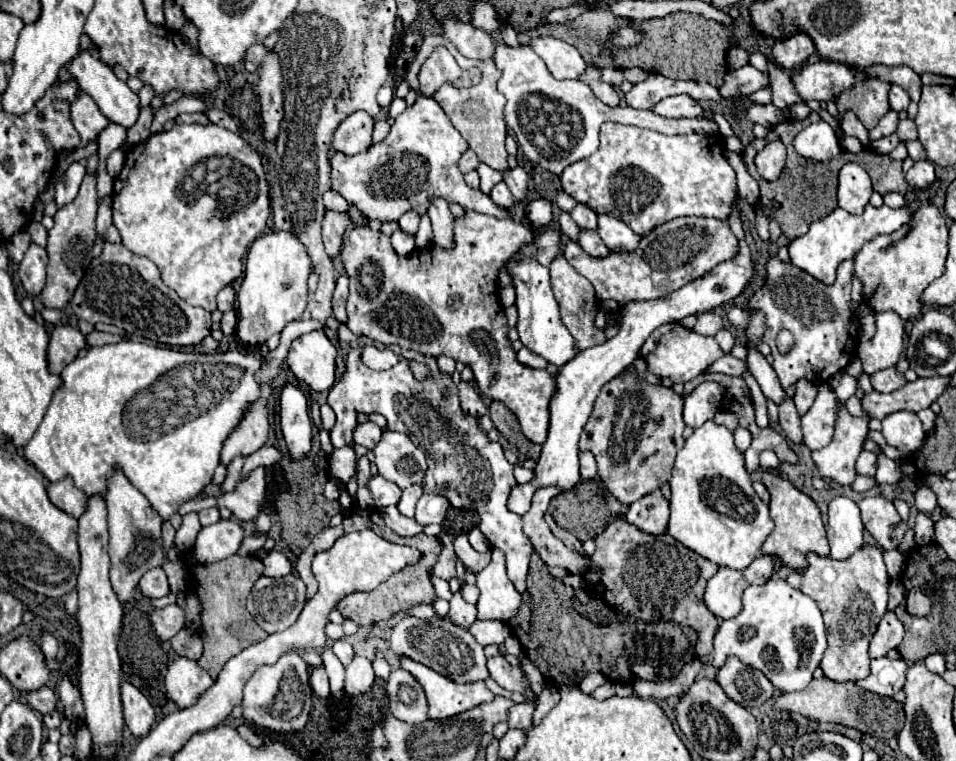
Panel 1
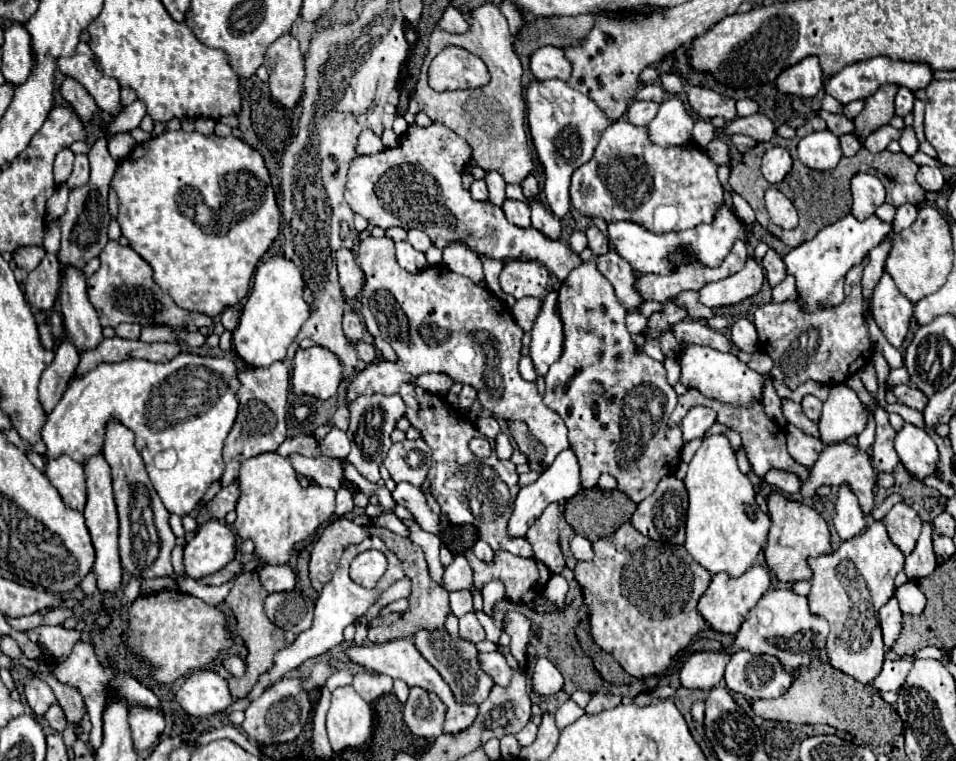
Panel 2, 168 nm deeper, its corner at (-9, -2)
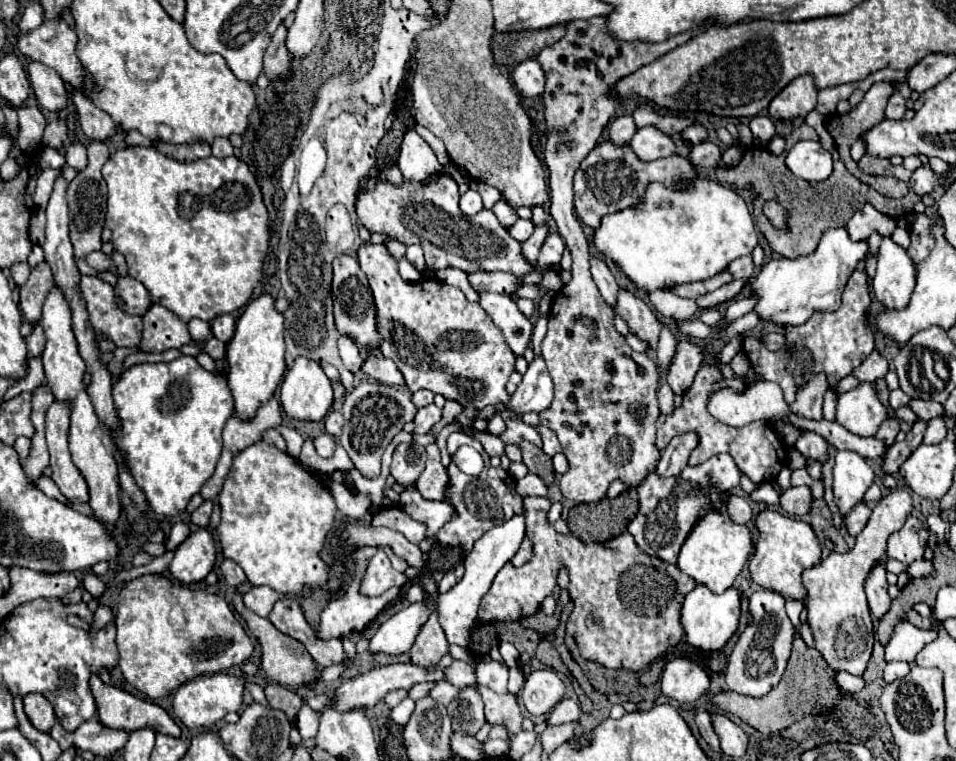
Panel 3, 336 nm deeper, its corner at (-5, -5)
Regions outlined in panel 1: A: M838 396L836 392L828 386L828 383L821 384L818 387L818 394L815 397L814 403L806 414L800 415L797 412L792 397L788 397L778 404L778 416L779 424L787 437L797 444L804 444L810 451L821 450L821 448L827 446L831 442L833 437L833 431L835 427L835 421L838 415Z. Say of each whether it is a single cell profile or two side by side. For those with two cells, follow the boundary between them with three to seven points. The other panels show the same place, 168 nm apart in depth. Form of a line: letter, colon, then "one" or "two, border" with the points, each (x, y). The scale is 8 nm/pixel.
A: two, border (800, 415), (799, 426), (803, 442)

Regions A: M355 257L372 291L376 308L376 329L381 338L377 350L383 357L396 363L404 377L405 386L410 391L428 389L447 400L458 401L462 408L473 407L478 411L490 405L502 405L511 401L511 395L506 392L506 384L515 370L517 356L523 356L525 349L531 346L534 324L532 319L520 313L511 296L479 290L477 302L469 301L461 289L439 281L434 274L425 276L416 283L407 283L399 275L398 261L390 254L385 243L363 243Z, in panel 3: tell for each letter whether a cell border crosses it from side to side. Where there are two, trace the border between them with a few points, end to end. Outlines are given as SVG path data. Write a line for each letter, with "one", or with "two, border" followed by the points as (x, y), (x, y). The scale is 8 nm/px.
A: two, border (477, 301), (499, 328), (509, 348), (517, 355)

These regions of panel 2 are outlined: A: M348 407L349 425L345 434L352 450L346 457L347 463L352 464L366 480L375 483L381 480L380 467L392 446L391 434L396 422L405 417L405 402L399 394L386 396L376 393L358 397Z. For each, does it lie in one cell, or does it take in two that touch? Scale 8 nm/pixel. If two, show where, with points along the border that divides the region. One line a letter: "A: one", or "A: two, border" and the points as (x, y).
A: one

